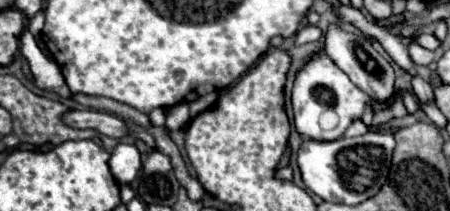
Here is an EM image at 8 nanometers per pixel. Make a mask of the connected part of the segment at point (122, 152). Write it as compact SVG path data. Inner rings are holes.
M118 144L110 156L110 170L112 176L120 182L120 184L130 184L142 166L140 160L140 150L136 148L136 144Z

